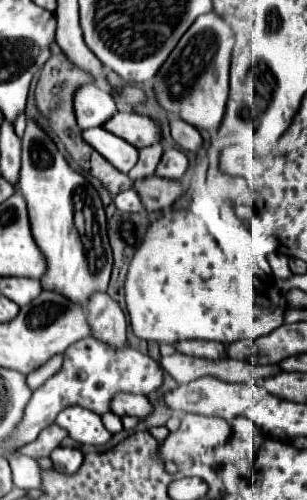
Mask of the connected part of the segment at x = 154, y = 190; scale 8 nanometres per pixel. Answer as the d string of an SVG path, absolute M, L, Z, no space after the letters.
M150 177L150 181L142 181L142 185L134 185L142 193L142 203L148 213L170 209L182 195L184 185L180 181L166 181L160 177Z

